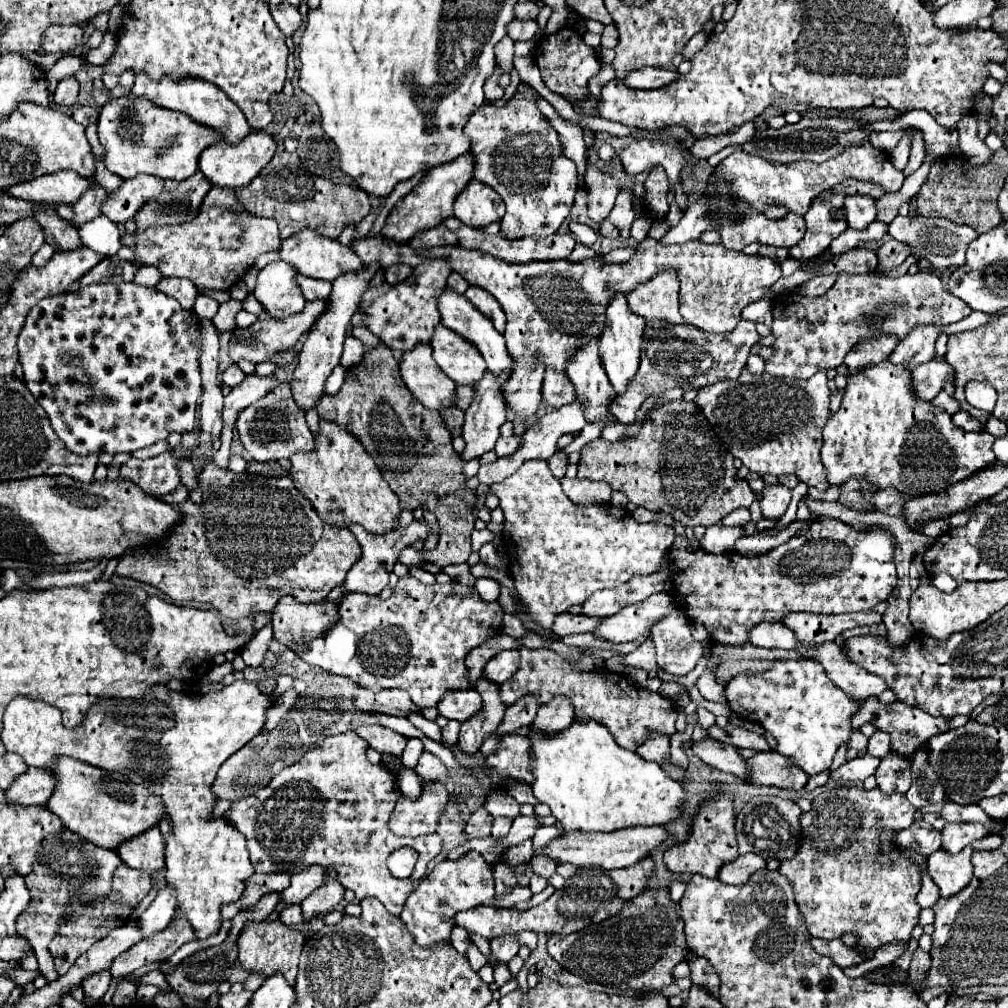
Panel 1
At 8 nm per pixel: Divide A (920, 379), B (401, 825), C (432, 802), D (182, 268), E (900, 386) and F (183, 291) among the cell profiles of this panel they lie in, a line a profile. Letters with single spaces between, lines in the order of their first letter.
A
B C
D
E
F

